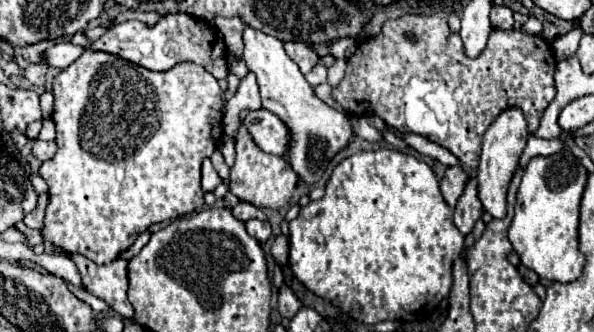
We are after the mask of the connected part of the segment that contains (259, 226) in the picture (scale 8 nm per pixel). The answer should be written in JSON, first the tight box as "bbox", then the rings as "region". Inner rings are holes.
{"bbox":[246,219,272,243],"region":[[[250,219],[250,221],[246,221],[246,231],[248,231],[254,239],[258,239],[260,243],[268,241],[268,237],[272,235],[270,223],[268,223],[268,221],[258,221],[258,219]]]}

